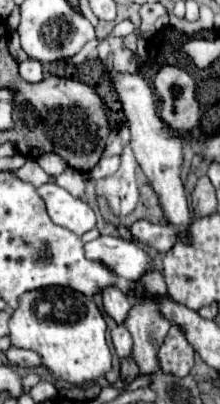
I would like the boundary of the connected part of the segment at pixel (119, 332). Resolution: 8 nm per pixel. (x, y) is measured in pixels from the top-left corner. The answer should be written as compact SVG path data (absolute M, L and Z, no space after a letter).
M117 325L113 331L111 331L111 339L113 339L113 345L115 345L115 351L121 359L127 359L131 357L131 349L133 349L133 339L129 335L129 331L123 327L123 325Z

